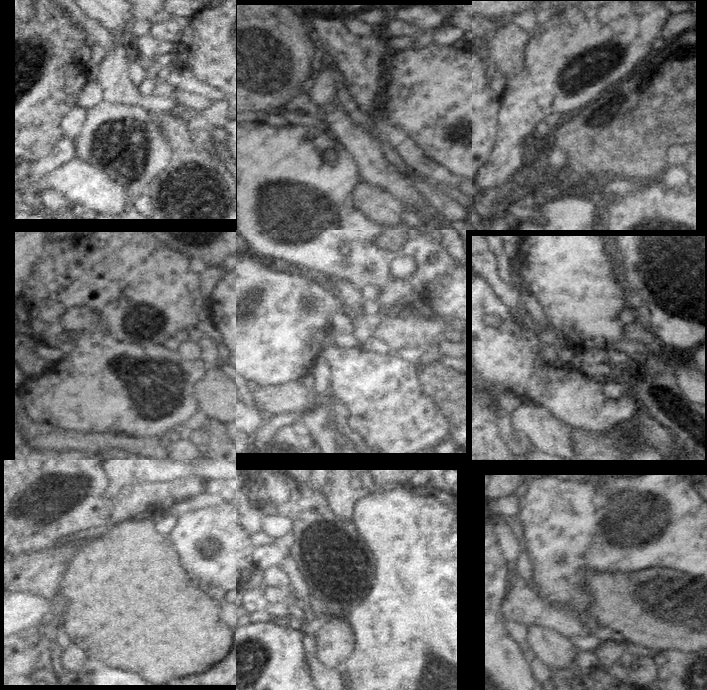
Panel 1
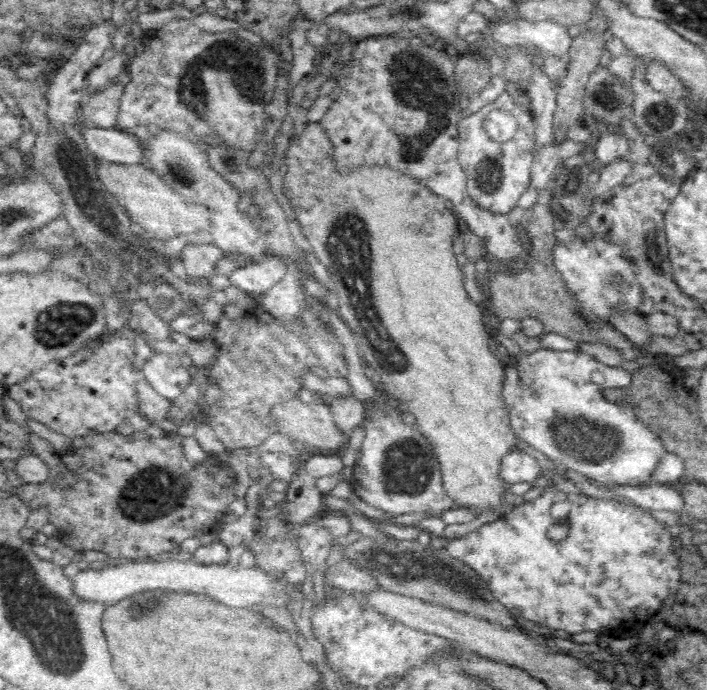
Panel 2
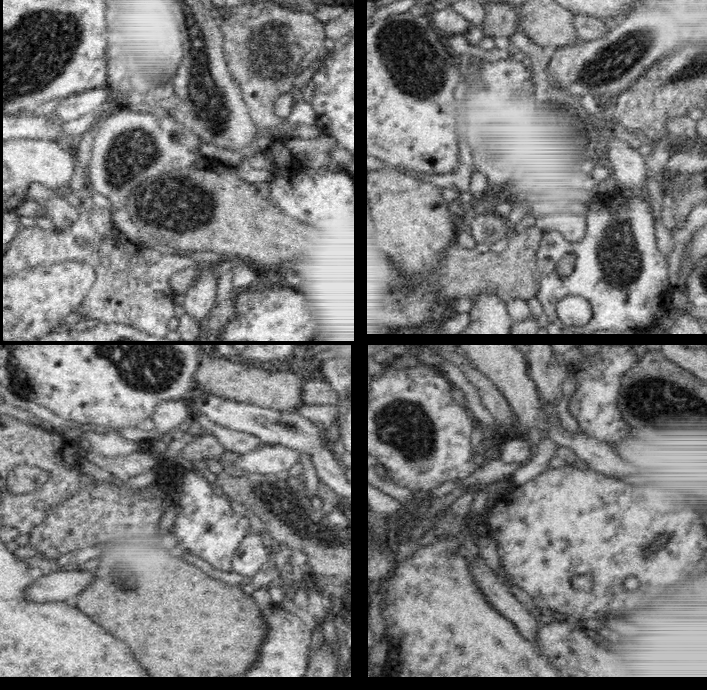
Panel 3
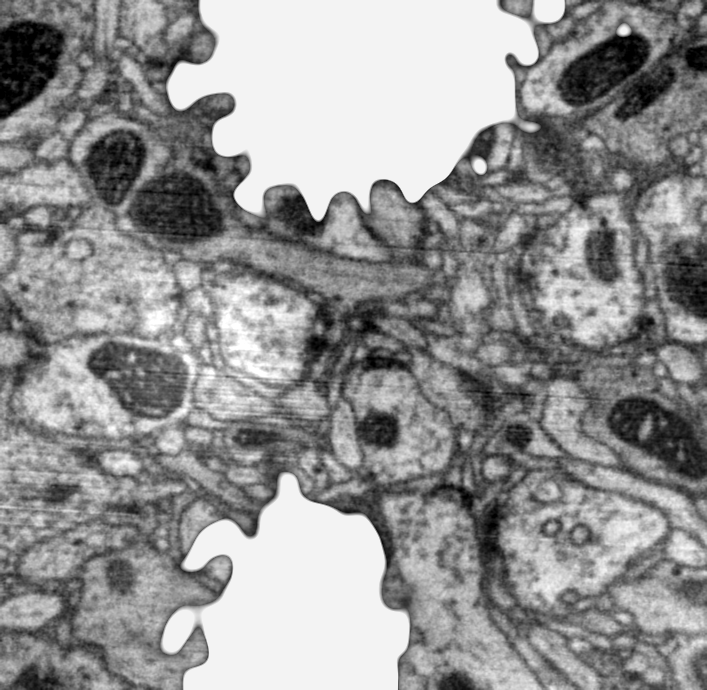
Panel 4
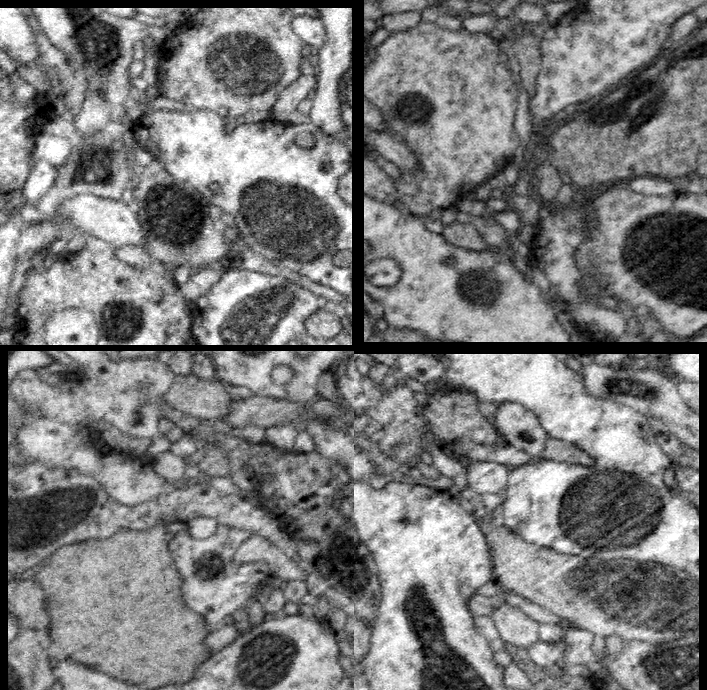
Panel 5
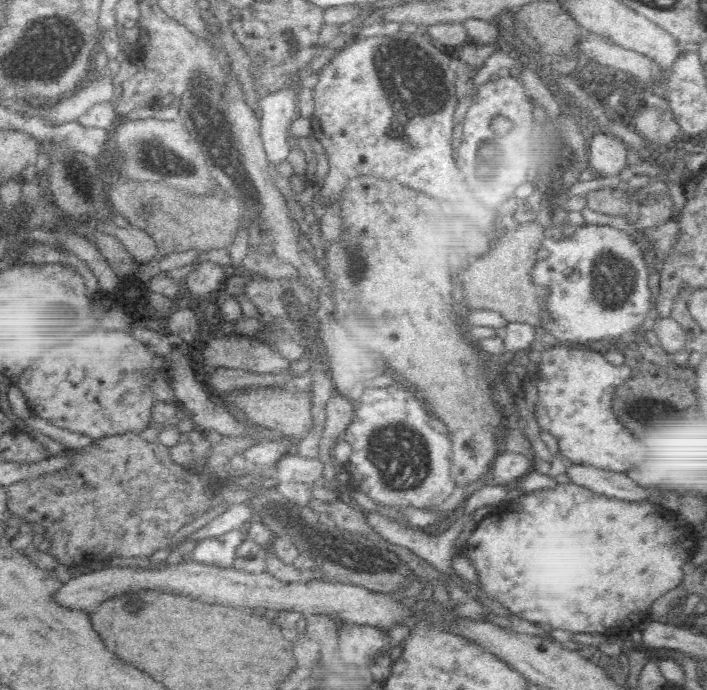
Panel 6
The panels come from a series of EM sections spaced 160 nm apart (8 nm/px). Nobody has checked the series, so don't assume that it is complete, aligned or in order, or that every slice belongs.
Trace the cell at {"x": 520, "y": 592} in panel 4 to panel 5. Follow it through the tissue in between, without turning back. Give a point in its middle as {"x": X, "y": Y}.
{"x": 286, "y": 208}

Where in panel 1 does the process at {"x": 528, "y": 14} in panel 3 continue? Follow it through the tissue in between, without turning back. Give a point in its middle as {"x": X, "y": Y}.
{"x": 508, "y": 48}

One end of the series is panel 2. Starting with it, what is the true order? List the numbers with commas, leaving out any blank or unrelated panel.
2, 6, 3, 4, 1, 5

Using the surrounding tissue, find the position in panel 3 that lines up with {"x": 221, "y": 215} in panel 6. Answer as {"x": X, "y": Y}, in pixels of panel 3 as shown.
{"x": 224, "y": 211}

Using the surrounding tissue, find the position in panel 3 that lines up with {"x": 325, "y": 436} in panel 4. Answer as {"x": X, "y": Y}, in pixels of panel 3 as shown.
{"x": 322, "y": 422}

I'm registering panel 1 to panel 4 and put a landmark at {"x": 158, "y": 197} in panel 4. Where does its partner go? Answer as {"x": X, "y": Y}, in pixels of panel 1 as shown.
{"x": 173, "y": 185}

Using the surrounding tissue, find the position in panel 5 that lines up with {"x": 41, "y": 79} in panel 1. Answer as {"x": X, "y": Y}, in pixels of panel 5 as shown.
{"x": 24, "y": 99}

